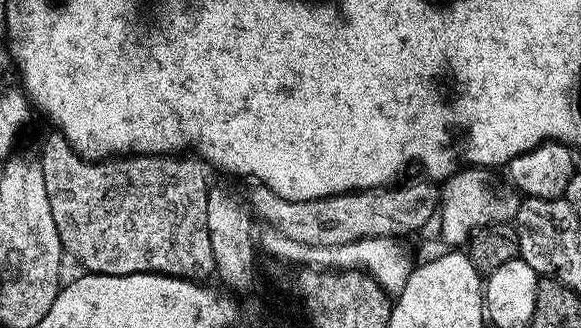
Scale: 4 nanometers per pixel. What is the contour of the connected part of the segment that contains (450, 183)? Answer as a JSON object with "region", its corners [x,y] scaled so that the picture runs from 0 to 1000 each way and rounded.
{"region":[[[802,509],[769,543],[759,567],[754,686],[757,716],[771,753],[800,750],[821,698],[833,686],[873,683],[883,677],[897,619],[893,591],[883,579],[854,582],[838,564],[845,527],[833,509]]]}

